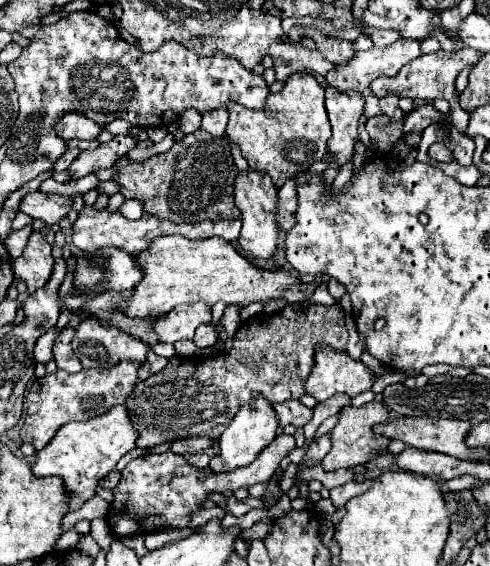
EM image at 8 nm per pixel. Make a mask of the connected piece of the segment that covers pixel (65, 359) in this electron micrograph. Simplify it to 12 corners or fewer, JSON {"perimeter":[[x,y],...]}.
{"perimeter":[[66,326],[54,344],[60,370],[80,372],[72,346],[74,328]]}

